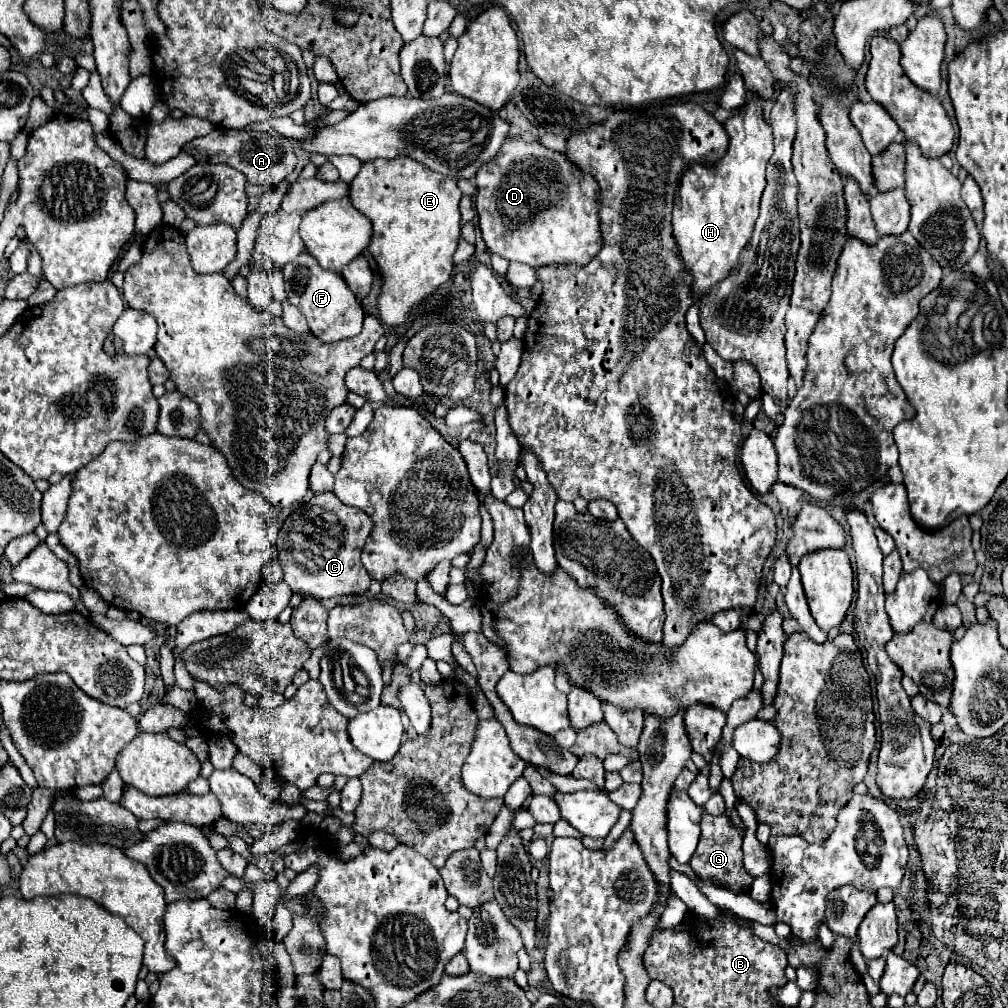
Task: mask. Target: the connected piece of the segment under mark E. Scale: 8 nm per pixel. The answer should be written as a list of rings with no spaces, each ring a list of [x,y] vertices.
[[[396,156],[390,160],[380,158],[368,164],[362,164],[362,170],[352,180],[350,200],[358,212],[370,218],[374,226],[374,234],[372,234],[368,250],[374,254],[378,268],[384,276],[382,294],[378,298],[378,310],[380,310],[380,318],[386,324],[392,324],[392,326],[404,324],[408,318],[408,312],[452,276],[452,270],[454,270],[452,258],[460,242],[460,226],[462,226],[462,216],[458,210],[460,196],[462,192],[456,186],[456,180],[448,176],[440,176],[438,172],[424,168],[424,164],[412,160],[410,156]]]

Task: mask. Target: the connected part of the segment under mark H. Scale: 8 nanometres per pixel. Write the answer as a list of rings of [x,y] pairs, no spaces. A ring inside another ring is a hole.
[[[746,102],[742,112],[724,122],[730,134],[726,156],[714,166],[692,164],[680,180],[672,210],[672,236],[676,240],[678,258],[684,268],[694,276],[694,296],[704,296],[708,288],[724,280],[738,256],[752,236],[756,216],[760,214],[760,196],[766,184],[766,166],[772,156],[772,128],[764,120],[762,104]]]

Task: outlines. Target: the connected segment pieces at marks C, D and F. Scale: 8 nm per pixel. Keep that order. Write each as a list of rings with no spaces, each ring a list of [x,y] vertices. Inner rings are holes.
[[[334,492],[316,494],[306,504],[324,510],[326,538],[322,542],[316,540],[316,544],[312,544],[308,542],[310,536],[296,530],[282,530],[278,534],[278,552],[284,570],[284,582],[294,592],[312,594],[320,600],[342,596],[342,594],[364,594],[370,588],[372,578],[368,576],[368,572],[364,572],[364,566],[360,564],[360,548],[364,548],[364,540],[370,536],[374,528],[374,520],[366,512],[360,512],[358,508],[340,504]],[[312,546],[316,546],[316,550],[312,550]]]
[[[520,136],[508,138],[500,152],[482,164],[476,174],[478,196],[476,210],[480,218],[482,238],[490,252],[500,254],[510,262],[522,262],[532,268],[542,268],[550,264],[588,264],[602,248],[600,232],[600,186],[598,182],[580,172],[576,164],[568,160],[562,152],[542,146],[538,140],[524,140]]]
[[[308,252],[302,256],[306,256],[302,258],[302,264],[288,262],[282,272],[286,278],[288,300],[306,316],[310,330],[324,342],[338,342],[360,334],[364,308],[358,302],[356,294],[344,282],[344,276],[340,276],[340,272],[320,268],[320,264],[316,264],[316,258]]]

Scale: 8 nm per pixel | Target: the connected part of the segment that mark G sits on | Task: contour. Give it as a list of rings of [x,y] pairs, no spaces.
[[[704,810],[700,826],[702,826],[700,842],[690,860],[690,868],[696,872],[698,880],[702,880],[710,886],[728,888],[734,894],[746,892],[756,878],[752,874],[748,874],[748,870],[744,868],[744,862],[742,862],[742,856],[744,856],[742,854],[742,830],[738,826],[734,826],[734,822],[730,820],[730,816],[726,812],[714,816],[708,810]]]

